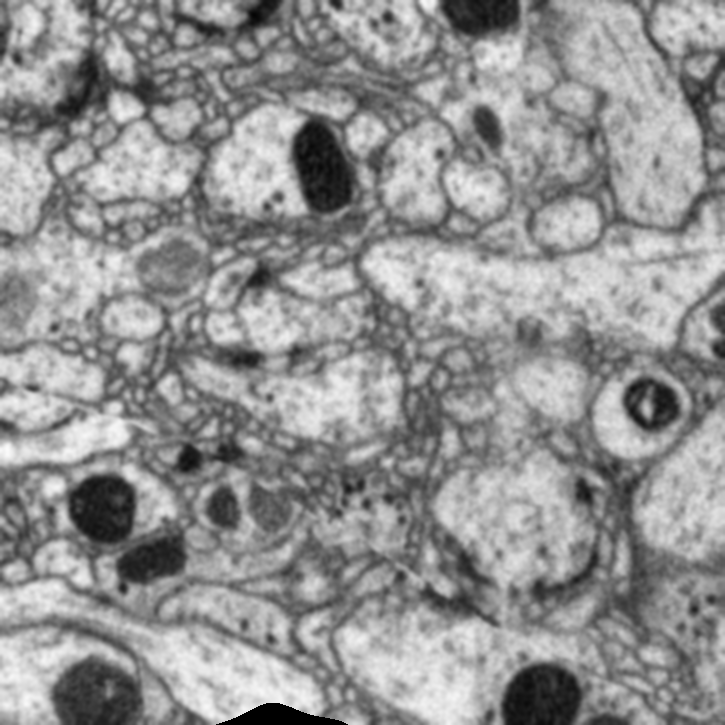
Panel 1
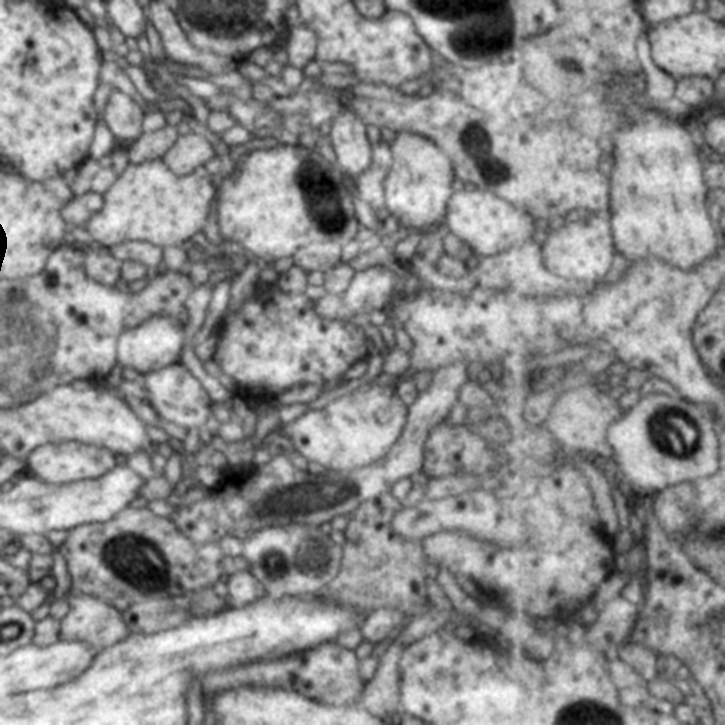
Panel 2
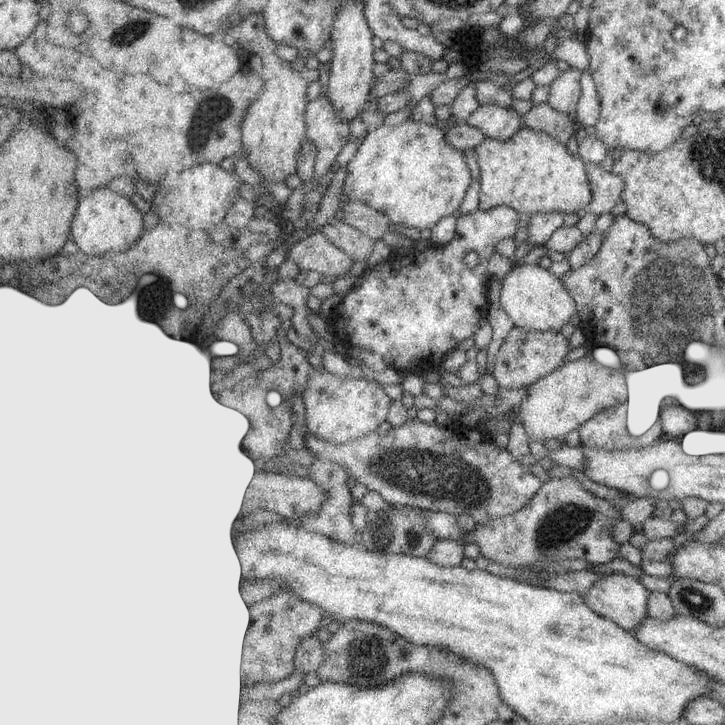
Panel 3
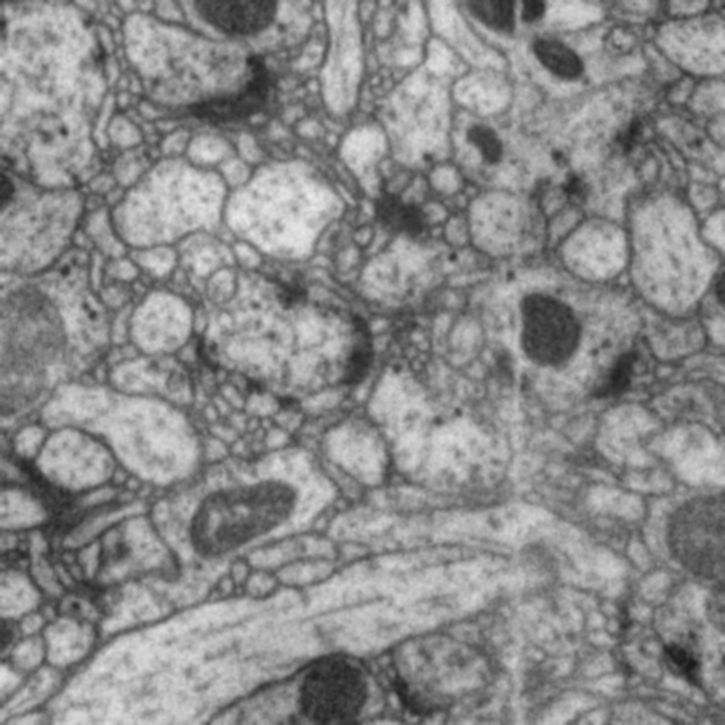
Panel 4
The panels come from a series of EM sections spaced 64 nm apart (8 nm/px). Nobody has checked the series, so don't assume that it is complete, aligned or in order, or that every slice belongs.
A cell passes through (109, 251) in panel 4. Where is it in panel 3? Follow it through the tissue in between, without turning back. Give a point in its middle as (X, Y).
(609, 187)

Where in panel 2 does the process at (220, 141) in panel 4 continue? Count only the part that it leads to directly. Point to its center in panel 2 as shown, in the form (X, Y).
(185, 154)

